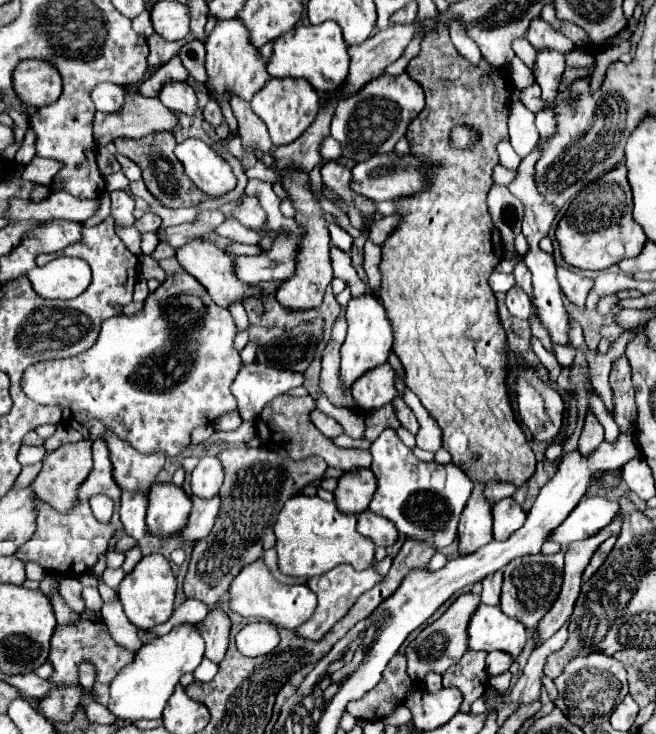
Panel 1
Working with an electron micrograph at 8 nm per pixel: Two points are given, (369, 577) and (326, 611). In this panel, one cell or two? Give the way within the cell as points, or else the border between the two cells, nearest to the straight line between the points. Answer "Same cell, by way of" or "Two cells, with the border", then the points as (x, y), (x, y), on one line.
Same cell, by way of (347, 580)

